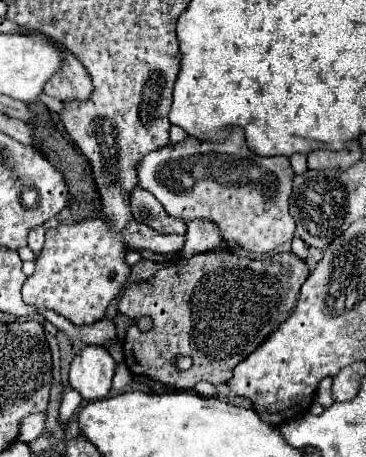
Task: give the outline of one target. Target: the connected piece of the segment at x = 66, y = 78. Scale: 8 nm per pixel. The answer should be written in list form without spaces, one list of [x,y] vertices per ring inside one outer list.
[[[63,45],[61,51],[65,53],[65,65],[61,73],[57,73],[53,79],[45,83],[45,93],[59,99],[59,101],[73,101],[73,99],[89,99],[93,85],[89,79],[89,73],[81,65],[81,61],[69,53]]]

